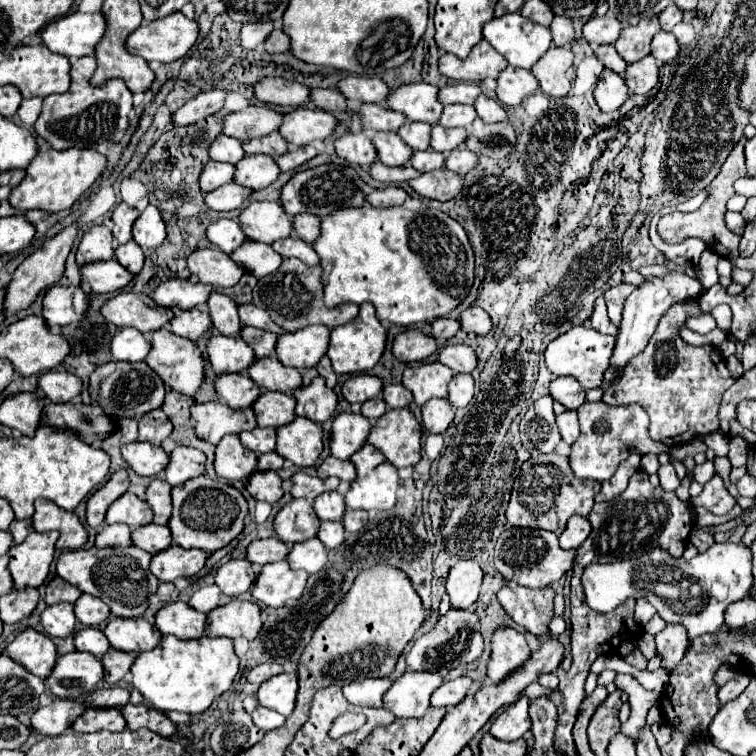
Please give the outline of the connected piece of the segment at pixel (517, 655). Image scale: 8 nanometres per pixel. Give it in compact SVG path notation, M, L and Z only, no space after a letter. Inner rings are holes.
M497 628L497 632L491 636L491 660L487 664L487 676L491 682L505 680L505 676L519 668L529 654L531 650L525 642L525 636L517 628Z

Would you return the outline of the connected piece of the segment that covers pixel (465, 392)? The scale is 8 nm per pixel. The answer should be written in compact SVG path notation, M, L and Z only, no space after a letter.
M455 374L449 382L449 402L453 408L463 408L473 400L473 378L471 374Z

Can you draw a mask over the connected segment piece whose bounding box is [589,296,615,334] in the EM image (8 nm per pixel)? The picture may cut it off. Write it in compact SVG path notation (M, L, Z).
M599 296L595 300L595 308L593 308L593 314L589 318L589 324L601 334L615 334L615 326L607 318L607 308L605 308L605 298L603 296Z

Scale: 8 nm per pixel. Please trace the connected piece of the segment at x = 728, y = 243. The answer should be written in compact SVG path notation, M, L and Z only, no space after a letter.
M741 138L741 140L735 144L735 148L731 150L731 154L729 154L729 158L725 160L725 164L723 164L719 176L713 180L713 184L709 184L709 198L701 204L699 210L689 212L689 214L673 212L673 214L667 214L667 216L663 216L663 218L659 220L659 234L661 234L667 242L681 242L681 240L685 240L685 238L689 238L689 236L697 236L697 238L701 238L701 240L707 244L707 248L709 248L711 252L715 252L715 254L719 254L719 256L723 256L723 258L735 260L735 258L739 256L739 250L737 250L737 248L739 248L739 240L741 240L741 238L739 238L737 234L733 234L731 230L727 230L727 226L725 226L725 212L727 212L725 204L727 204L727 200L735 194L735 190L733 190L735 180L739 180L739 178L745 176L745 154L743 154L745 140L747 140L747 138Z

